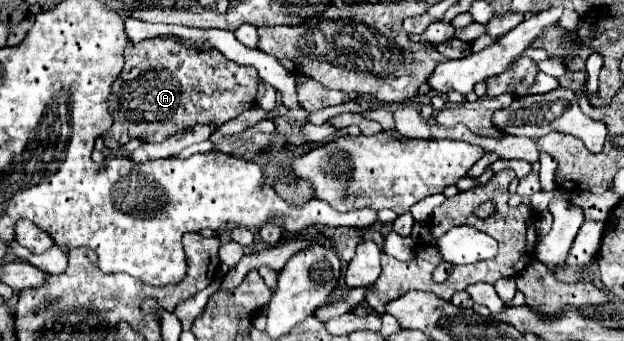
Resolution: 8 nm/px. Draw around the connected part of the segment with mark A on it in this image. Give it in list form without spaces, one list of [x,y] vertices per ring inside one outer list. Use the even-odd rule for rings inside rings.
[[[147,38],[141,42],[127,42],[125,66],[119,78],[113,82],[113,92],[109,96],[109,114],[113,116],[113,126],[105,132],[103,140],[111,146],[125,146],[131,138],[147,138],[149,142],[163,142],[167,136],[191,128],[199,122],[223,122],[239,116],[245,108],[255,106],[257,92],[257,70],[251,66],[241,66],[227,60],[215,48],[185,48],[173,38]]]

